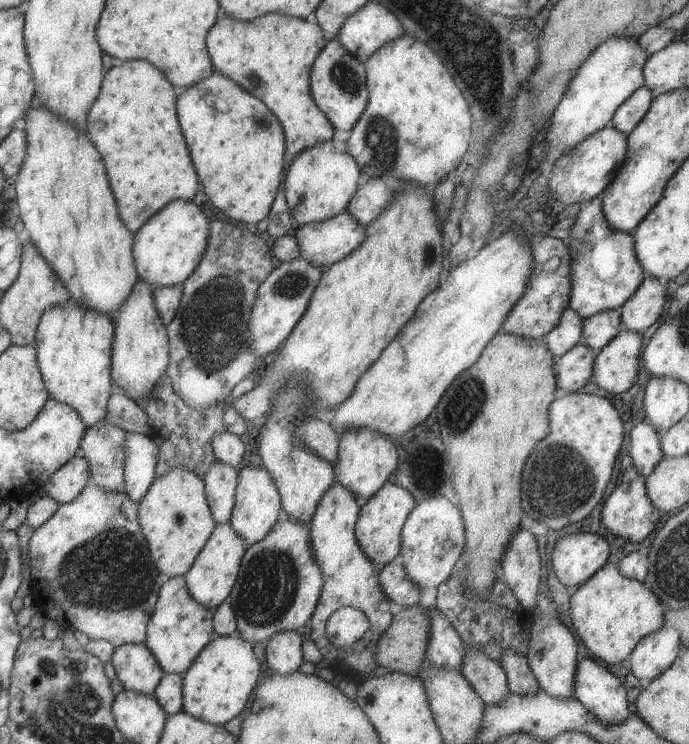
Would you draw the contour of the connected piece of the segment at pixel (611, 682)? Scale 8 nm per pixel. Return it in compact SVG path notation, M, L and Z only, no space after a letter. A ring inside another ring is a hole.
M584 657L576 662L573 696L603 722L621 722L630 710L626 690L600 662Z

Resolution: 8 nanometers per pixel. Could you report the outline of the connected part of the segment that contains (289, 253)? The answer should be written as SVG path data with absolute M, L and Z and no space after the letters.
M293 235L275 237L269 240L269 246L272 256L275 256L280 264L271 270L257 288L248 322L248 334L251 341L249 348L257 360L269 352L279 350L307 308L311 293L315 290L322 273L320 268L300 257L299 245Z

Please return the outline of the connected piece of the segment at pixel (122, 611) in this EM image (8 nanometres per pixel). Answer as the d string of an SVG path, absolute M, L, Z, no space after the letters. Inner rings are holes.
M88 482L79 494L71 499L71 502L61 503L57 510L41 526L33 529L28 540L27 563L30 568L30 593L33 602L38 606L41 613L46 618L52 618L57 622L60 630L71 629L78 630L86 634L89 639L107 640L114 647L121 646L123 643L144 643L146 639L146 624L151 616L154 604L157 602L159 587L167 582L168 577L154 568L154 562L151 560L148 544L141 532L138 523L138 507L123 492L110 491Z

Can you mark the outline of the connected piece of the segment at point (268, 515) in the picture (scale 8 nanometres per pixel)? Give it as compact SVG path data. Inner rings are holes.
M247 464L239 470L234 505L228 521L231 528L243 539L245 547L263 538L267 531L273 528L275 521L283 516L280 504L279 491L264 465L253 466L253 464Z

